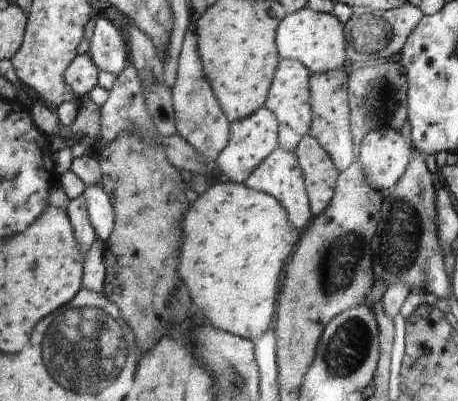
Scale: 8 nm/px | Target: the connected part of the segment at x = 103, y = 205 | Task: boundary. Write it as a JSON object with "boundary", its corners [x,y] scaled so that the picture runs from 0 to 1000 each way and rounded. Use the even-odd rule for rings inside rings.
{"boundary":[[[221,456],[205,466],[186,466],[181,481],[190,506],[190,531],[199,544],[201,566],[207,569],[207,584],[223,603],[229,603],[242,591],[253,556],[242,489],[234,484]]]}

